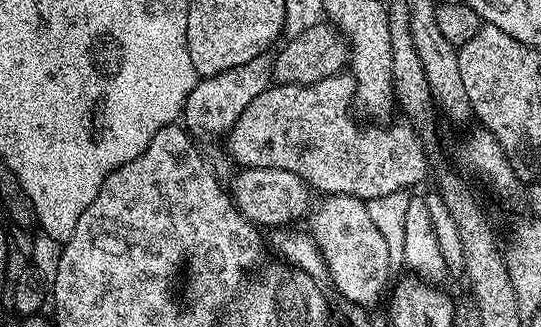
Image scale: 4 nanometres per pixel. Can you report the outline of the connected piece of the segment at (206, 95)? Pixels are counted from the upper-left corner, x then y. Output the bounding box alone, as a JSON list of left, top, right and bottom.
[181,54,272,141]

